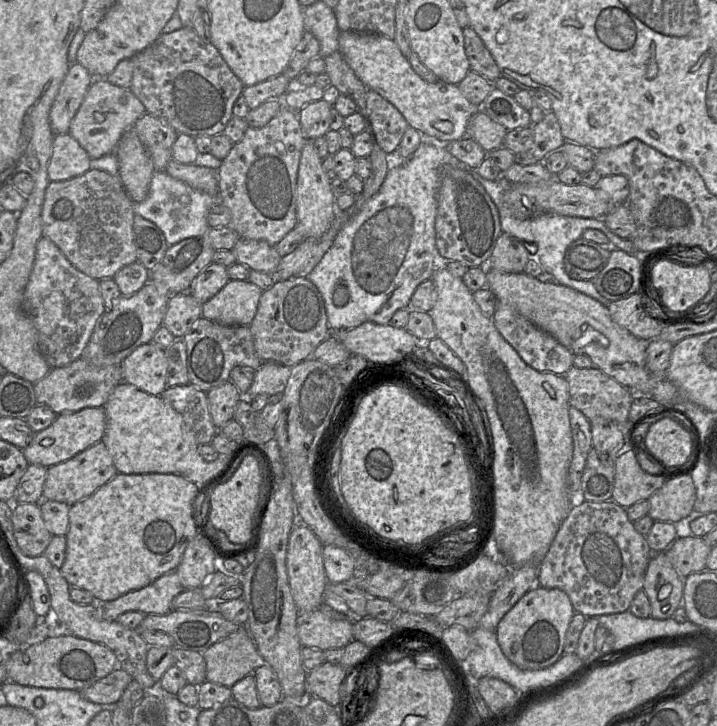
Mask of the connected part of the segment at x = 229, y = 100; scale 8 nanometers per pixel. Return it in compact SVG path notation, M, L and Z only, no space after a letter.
M183 27L172 33L162 33L152 45L130 60L133 63L130 90L145 107L146 114L160 119L178 134L193 138L224 134L227 123L234 116L233 107L245 86L212 43L203 41L191 27Z

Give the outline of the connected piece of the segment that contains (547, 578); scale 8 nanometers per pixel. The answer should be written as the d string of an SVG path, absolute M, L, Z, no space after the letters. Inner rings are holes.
M613 500L603 502L584 501L575 506L560 528L538 568L538 585L557 588L570 598L575 612L587 618L622 613L629 610L635 595L643 590L644 576L653 556L646 536L636 531L628 518L626 508Z

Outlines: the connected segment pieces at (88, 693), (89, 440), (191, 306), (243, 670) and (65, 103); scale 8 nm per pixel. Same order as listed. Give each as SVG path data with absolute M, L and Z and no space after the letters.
M116 668L104 678L82 690L80 695L93 703L116 705L133 678L121 668Z
M104 407L84 408L78 412L58 414L52 424L34 434L32 441L23 449L30 464L46 468L65 462L92 445L102 441L106 428Z
M189 292L170 295L163 326L175 338L183 338L202 317L202 306L203 304Z
M246 624L211 645L202 655L206 663L206 681L227 687L264 663Z
M78 63L70 65L68 73L52 104L49 121L54 134L66 134L95 78Z

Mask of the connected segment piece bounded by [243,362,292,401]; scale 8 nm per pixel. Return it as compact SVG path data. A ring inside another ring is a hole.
M263 362L255 371L251 387L243 396L252 401L259 394L272 396L283 393L291 374L291 368L276 362Z

